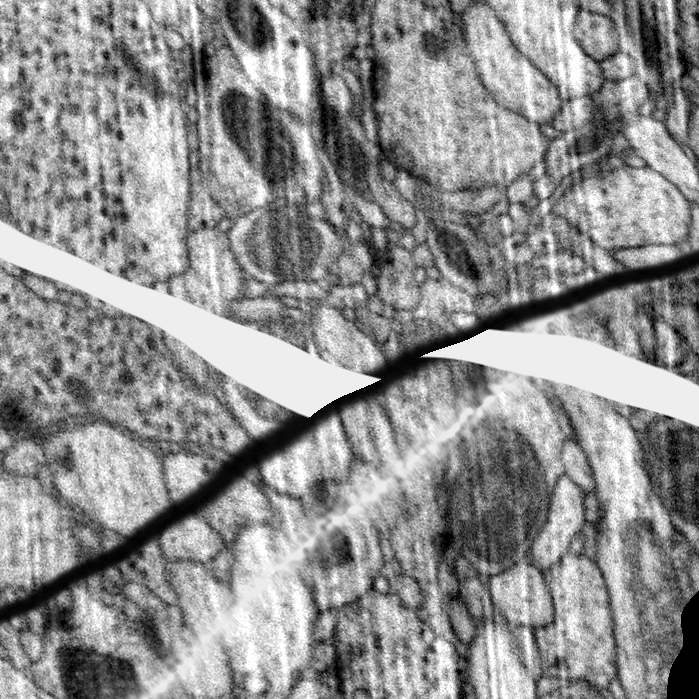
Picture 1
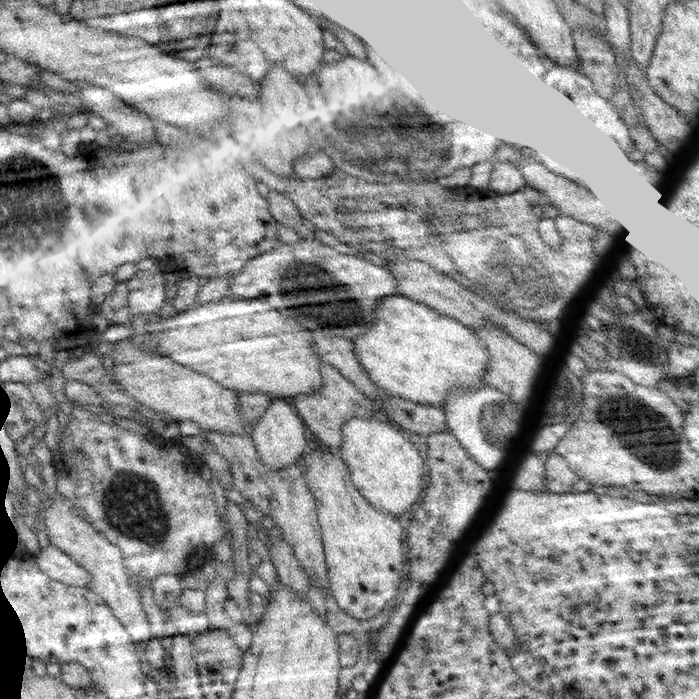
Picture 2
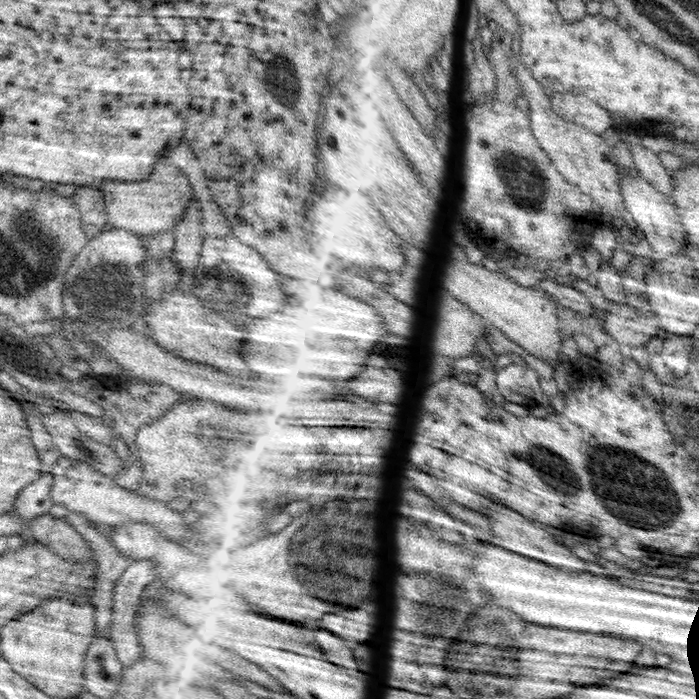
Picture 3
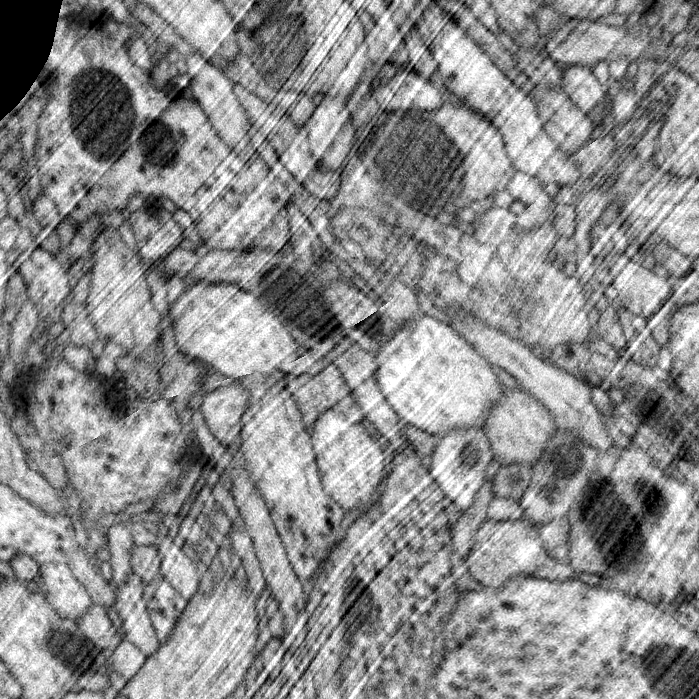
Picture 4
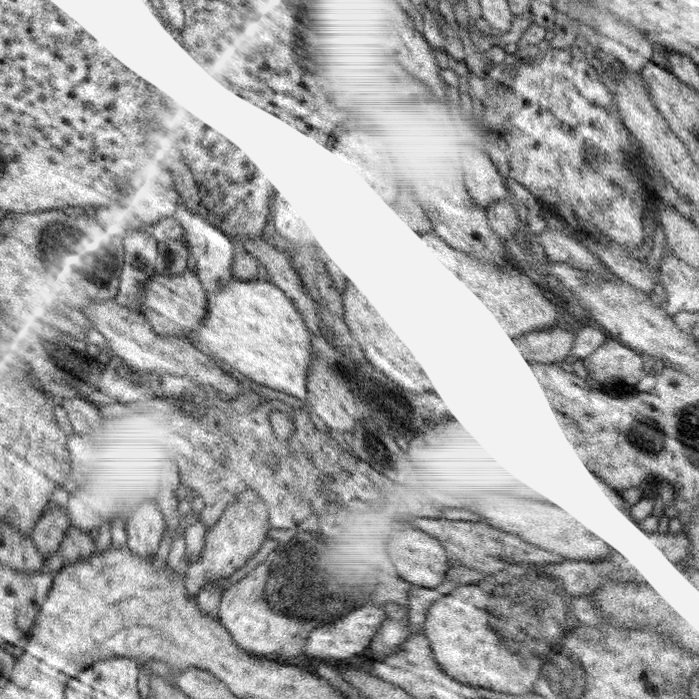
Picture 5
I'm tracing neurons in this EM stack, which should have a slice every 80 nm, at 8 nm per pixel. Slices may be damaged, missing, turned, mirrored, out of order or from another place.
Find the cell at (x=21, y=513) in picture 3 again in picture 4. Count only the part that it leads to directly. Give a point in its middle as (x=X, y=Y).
(x=691, y=287)

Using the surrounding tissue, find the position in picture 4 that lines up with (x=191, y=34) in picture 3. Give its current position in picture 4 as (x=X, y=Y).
(x=417, y=681)

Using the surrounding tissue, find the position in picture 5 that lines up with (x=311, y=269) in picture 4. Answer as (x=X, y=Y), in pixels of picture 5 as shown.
(x=384, y=443)

